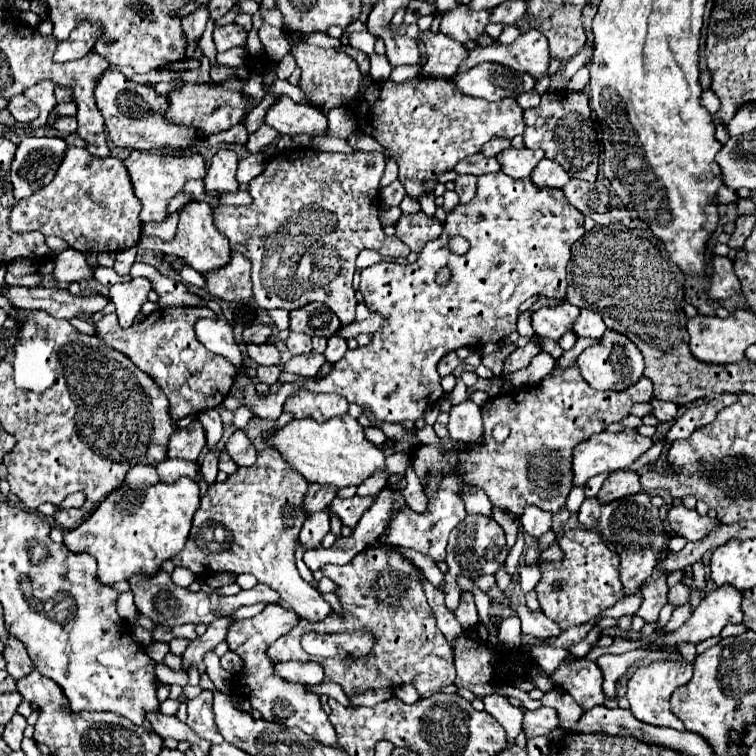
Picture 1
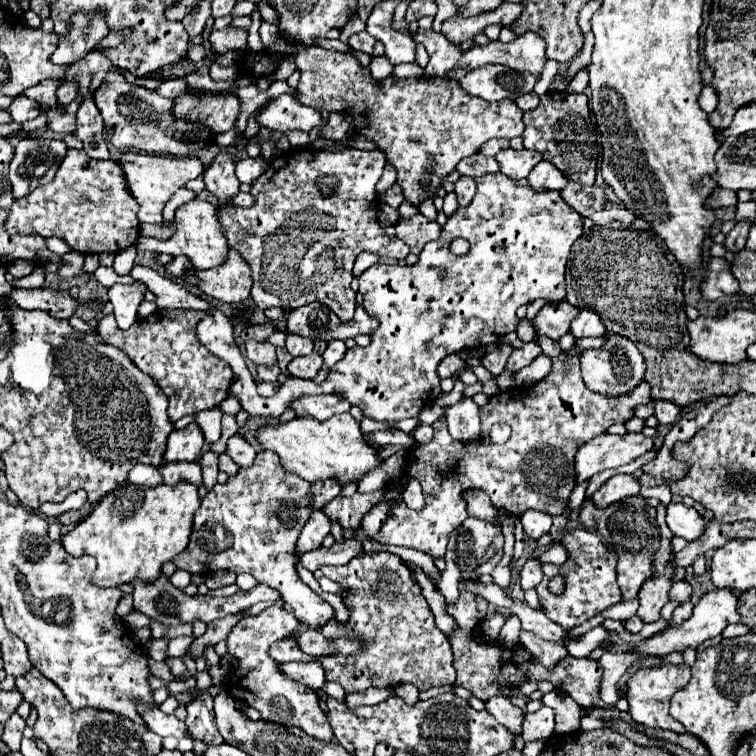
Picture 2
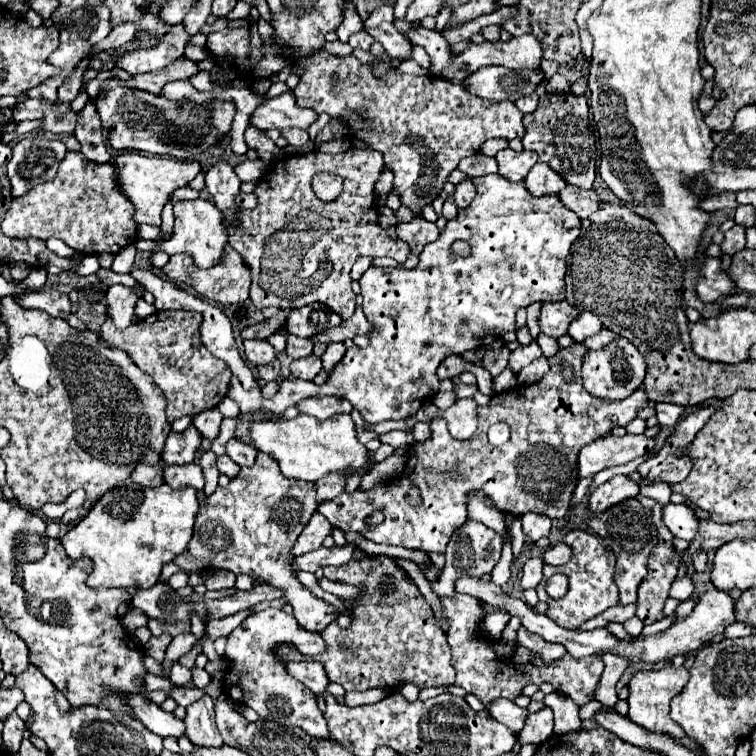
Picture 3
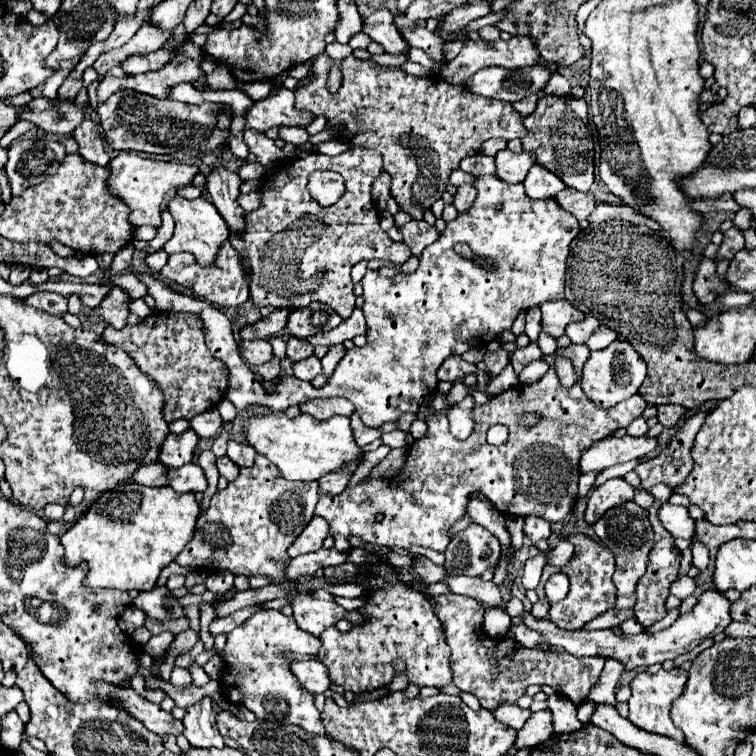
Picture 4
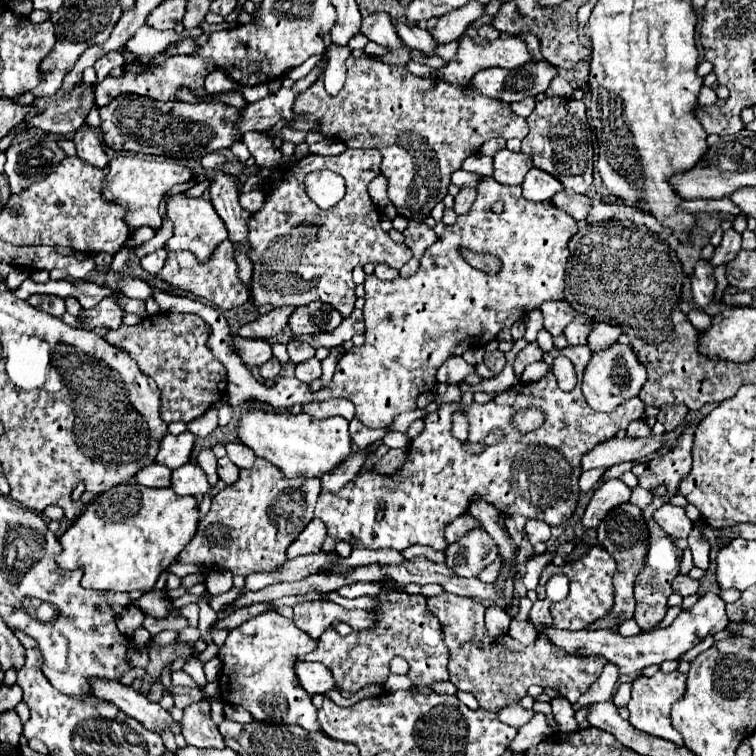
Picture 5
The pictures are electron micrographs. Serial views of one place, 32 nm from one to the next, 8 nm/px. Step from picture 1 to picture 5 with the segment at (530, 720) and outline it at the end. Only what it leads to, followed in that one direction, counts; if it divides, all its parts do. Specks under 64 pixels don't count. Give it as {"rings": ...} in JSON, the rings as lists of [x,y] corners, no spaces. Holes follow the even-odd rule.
{"rings":[[[536,712],[536,714],[530,718],[530,722],[526,722],[526,724],[518,730],[518,734],[516,734],[516,738],[514,738],[510,750],[512,750],[512,752],[524,752],[524,750],[528,750],[528,748],[540,744],[542,740],[546,740],[550,734],[552,734],[552,726],[548,724],[546,714]]]}

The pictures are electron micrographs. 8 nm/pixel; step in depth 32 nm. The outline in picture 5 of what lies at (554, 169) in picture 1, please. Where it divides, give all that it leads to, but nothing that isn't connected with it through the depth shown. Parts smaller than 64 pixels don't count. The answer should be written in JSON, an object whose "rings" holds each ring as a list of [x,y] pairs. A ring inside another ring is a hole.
{"rings":[[[532,168],[522,182],[522,190],[524,190],[524,198],[534,202],[544,202],[550,200],[556,192],[564,190],[564,186],[552,174],[540,168]]]}

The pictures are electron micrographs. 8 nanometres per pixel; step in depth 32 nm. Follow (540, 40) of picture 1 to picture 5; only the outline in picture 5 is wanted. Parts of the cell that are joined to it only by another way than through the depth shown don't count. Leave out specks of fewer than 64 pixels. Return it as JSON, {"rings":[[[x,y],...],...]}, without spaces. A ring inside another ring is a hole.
{"rings":[[[464,34],[460,38],[460,48],[458,48],[458,54],[444,66],[438,70],[438,76],[442,78],[444,74],[444,80],[448,84],[468,84],[470,78],[484,70],[484,68],[492,68],[492,66],[500,66],[500,68],[518,68],[518,66],[524,66],[528,62],[534,62],[532,58],[532,52],[528,48],[528,44],[520,38],[520,36],[510,36],[508,40],[484,40],[484,38],[470,38],[468,34]]]}

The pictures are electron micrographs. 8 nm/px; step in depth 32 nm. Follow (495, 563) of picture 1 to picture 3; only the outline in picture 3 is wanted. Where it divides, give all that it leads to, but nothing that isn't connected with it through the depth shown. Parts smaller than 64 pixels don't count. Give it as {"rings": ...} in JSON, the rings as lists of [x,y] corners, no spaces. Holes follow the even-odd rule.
{"rings":[[[466,520],[450,538],[448,548],[446,548],[446,568],[442,570],[442,576],[438,582],[432,584],[432,590],[440,596],[448,596],[454,598],[456,590],[454,590],[454,582],[460,576],[484,576],[490,574],[492,568],[496,566],[496,562],[500,560],[502,554],[502,536],[498,532],[494,532],[492,528],[488,528],[486,524],[478,522],[478,520]]]}

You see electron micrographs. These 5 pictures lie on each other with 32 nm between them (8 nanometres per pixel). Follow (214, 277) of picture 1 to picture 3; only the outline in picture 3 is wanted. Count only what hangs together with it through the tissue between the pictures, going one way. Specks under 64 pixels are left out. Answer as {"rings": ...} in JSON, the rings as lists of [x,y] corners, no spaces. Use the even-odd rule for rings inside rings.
{"rings":[[[226,246],[224,250],[224,260],[208,270],[200,270],[192,264],[190,256],[170,256],[170,262],[164,266],[164,272],[168,274],[168,278],[172,280],[180,280],[192,288],[196,288],[198,294],[202,294],[208,300],[220,302],[220,304],[238,304],[244,302],[250,294],[250,272],[248,272],[248,264],[244,264],[242,256],[232,248]]]}

